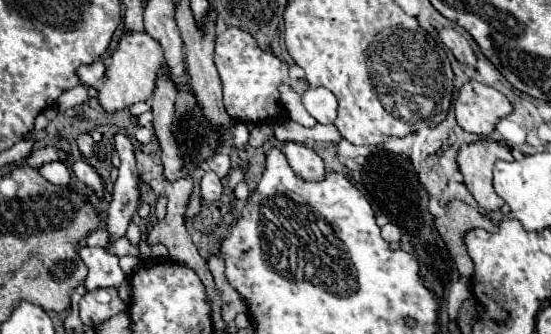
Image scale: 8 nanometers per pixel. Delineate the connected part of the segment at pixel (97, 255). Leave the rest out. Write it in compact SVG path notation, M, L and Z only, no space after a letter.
M83 246L79 250L81 260L87 264L89 274L85 278L85 290L117 288L125 280L125 272L119 268L119 258L107 254L103 248Z

